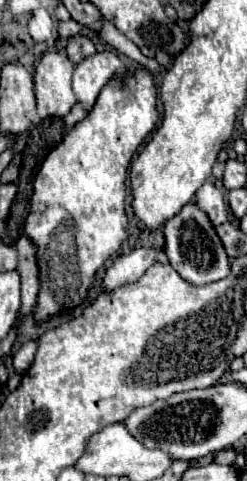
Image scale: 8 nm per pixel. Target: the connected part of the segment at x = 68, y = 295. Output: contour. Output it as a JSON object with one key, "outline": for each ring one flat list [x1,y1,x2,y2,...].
{"outline":[[138,69,126,79,114,77,86,119,74,125,42,163,24,227,26,237,36,245,40,269,36,325,82,305,96,271,128,239,126,173,132,155,156,127,156,101,156,87,148,71]]}

